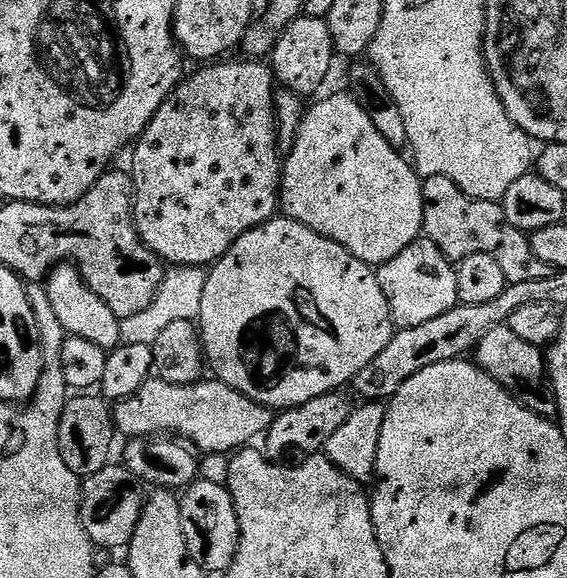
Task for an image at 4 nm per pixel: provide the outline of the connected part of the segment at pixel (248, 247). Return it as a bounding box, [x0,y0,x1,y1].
[196,216,396,412]

